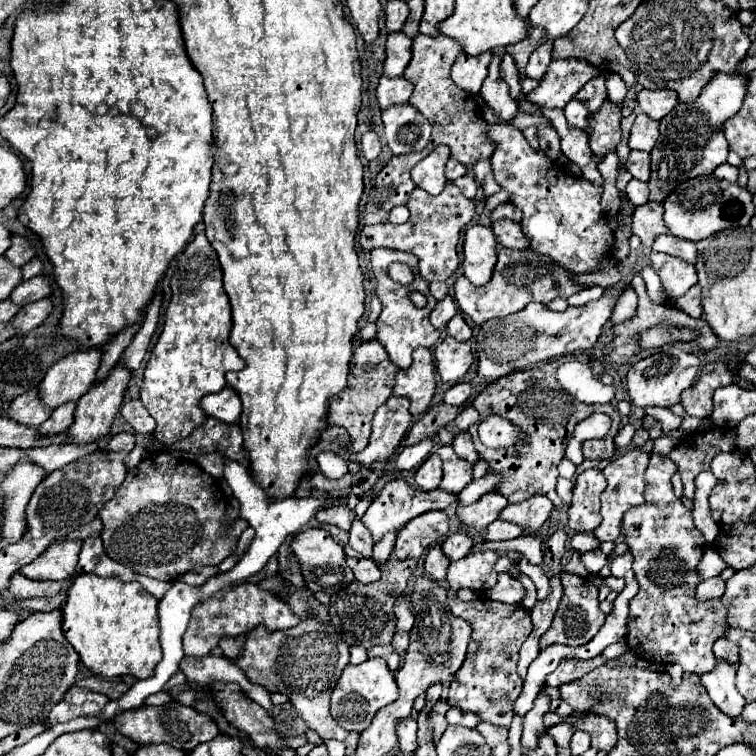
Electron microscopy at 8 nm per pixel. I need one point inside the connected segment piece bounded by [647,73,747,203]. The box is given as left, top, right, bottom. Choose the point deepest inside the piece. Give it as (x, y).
(691, 143)

